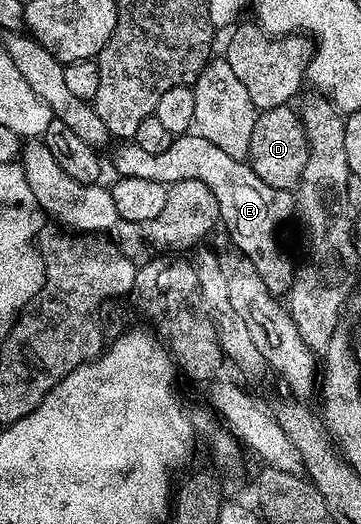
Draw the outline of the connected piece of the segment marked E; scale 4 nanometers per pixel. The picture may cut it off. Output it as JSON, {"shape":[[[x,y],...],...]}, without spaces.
{"shape":[[[197,133],[175,137],[165,153],[147,153],[133,141],[122,141],[117,146],[114,167],[121,177],[144,177],[148,181],[160,181],[167,185],[176,181],[204,181],[204,185],[208,185],[216,196],[221,226],[226,226],[231,241],[238,246],[235,248],[256,265],[256,271],[264,277],[264,285],[268,285],[273,295],[282,297],[289,292],[296,264],[282,248],[282,239],[278,234],[296,211],[296,199],[291,192],[272,189],[268,181],[260,181],[249,162],[228,157],[224,149],[212,145],[212,141]]]}

